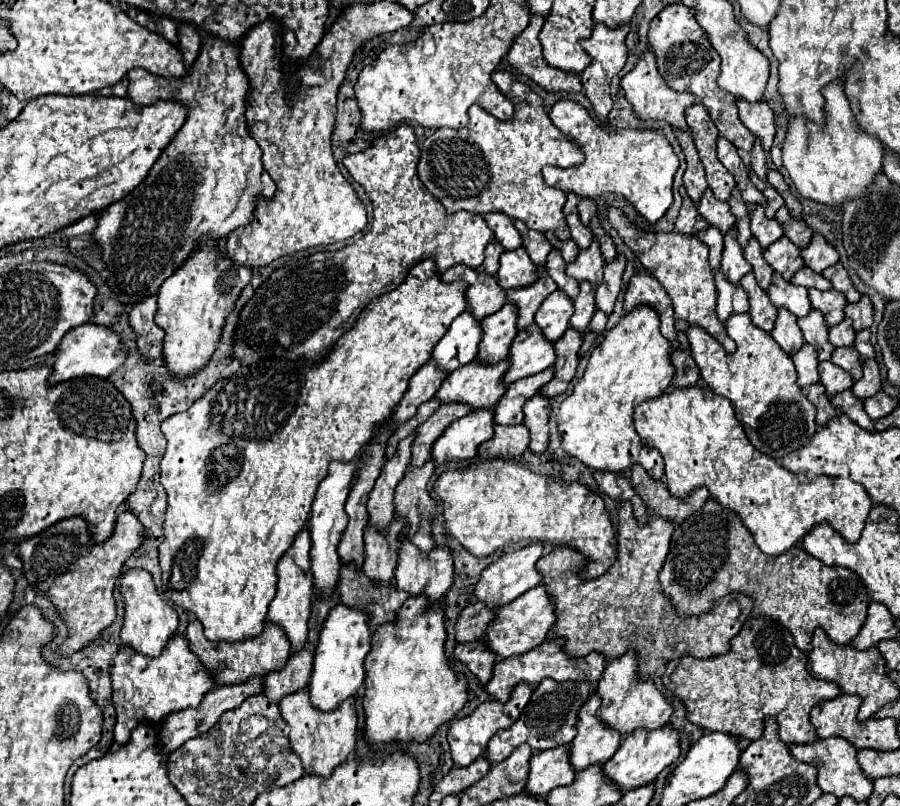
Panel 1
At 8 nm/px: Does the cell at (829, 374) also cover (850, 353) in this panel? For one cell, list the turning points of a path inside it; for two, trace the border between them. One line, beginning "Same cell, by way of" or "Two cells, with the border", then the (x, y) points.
Two cells, with the border (830, 361), (832, 364), (848, 372), (855, 381)

